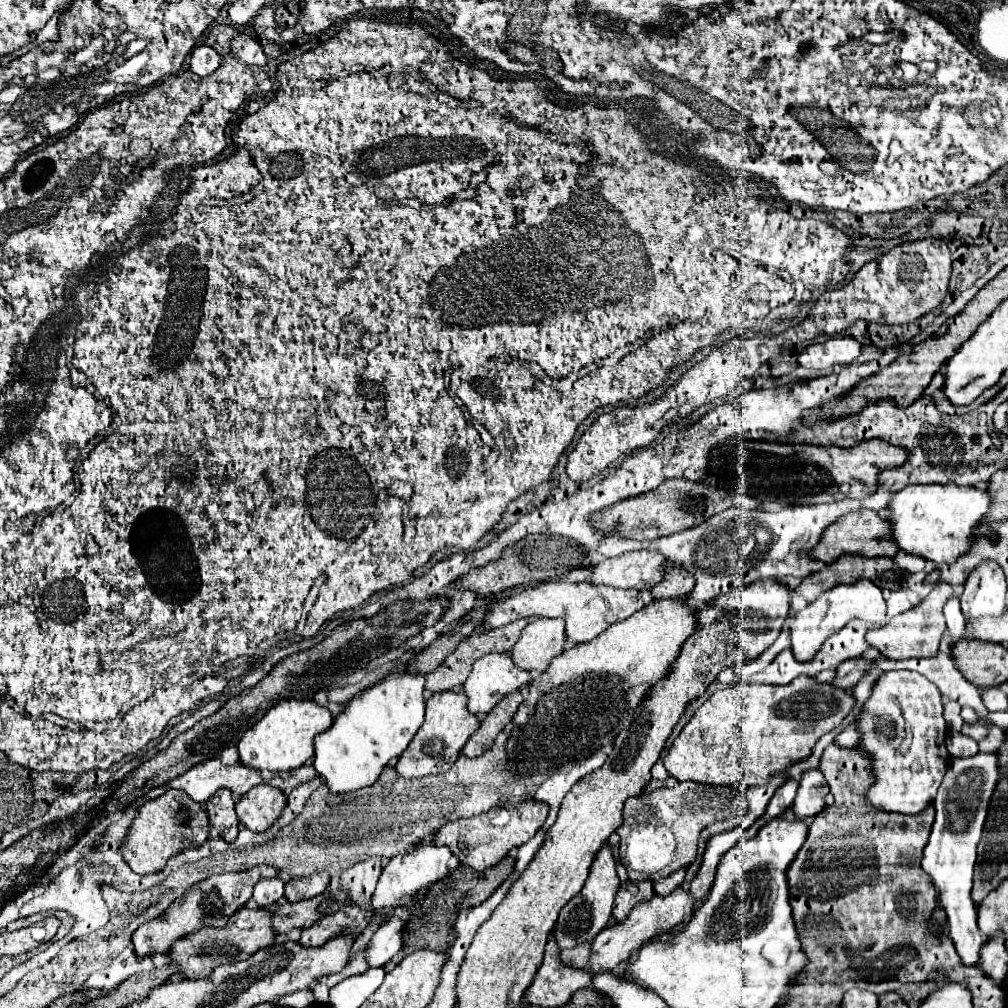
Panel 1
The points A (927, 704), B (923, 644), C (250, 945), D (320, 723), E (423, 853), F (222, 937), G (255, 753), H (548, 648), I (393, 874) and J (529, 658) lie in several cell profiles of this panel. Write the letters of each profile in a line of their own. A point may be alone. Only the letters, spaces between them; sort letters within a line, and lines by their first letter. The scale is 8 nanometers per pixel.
A
B
C F
D G
E I
H J

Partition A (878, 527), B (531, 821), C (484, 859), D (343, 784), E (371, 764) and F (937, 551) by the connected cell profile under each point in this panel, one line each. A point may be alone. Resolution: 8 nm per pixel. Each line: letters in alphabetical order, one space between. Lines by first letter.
A
B C
D E
F

